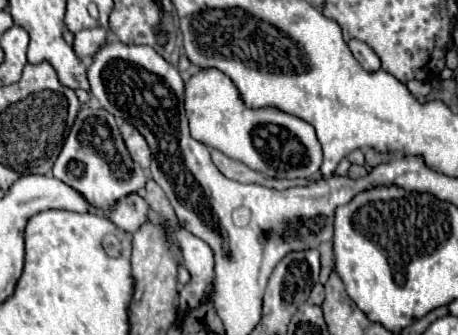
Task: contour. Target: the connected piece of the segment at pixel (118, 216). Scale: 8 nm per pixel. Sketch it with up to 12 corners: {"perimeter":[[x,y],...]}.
{"perimeter":[[140,195],[118,201],[110,219],[136,233],[150,219],[150,205]]}

